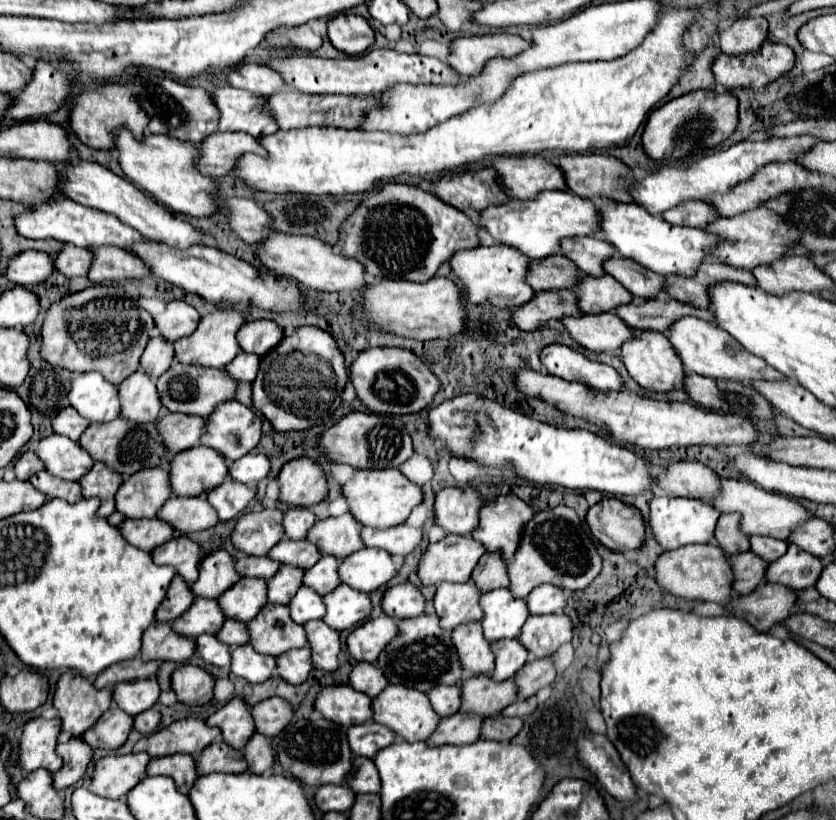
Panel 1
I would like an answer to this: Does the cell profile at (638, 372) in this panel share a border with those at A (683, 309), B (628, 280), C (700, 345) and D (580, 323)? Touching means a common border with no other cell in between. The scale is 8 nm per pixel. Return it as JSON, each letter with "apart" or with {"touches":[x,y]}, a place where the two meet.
{"A":{"touches":[652,330]},"B":"apart","C":{"touches":[677,354]},"D":{"touches":[627,341]}}

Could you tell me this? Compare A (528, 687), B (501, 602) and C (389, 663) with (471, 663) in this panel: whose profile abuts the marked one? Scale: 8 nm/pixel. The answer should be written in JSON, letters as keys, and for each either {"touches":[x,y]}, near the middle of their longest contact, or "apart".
{"A":"apart","B":{"touches":[483,633]},"C":{"touches":[456,654]}}

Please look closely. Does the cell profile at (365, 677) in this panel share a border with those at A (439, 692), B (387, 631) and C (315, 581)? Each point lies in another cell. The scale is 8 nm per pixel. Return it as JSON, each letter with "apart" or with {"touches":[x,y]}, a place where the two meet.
{"A":"apart","B":{"touches":[366,661]},"C":"apart"}

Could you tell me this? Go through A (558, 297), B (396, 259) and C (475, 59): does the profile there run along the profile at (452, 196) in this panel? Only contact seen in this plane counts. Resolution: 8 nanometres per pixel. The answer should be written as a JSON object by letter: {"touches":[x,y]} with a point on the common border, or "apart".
{"A":"apart","B":{"touches":[447,202]},"C":"apart"}

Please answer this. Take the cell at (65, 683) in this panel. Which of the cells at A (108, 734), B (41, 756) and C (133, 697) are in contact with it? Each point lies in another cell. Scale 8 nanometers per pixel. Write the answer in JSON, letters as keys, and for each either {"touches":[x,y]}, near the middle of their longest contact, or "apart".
{"A":{"touches":[96,721]},"B":{"touches":[60,721]},"C":{"touches":[111,694]}}

